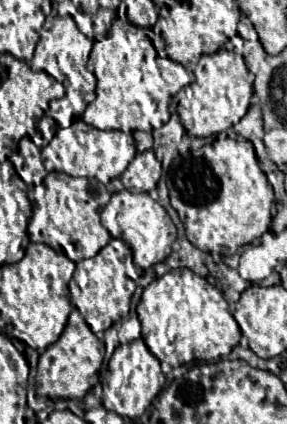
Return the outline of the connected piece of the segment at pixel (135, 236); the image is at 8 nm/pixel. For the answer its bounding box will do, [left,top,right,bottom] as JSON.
[102,191,176,269]

